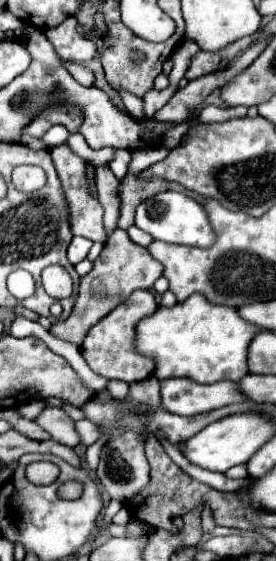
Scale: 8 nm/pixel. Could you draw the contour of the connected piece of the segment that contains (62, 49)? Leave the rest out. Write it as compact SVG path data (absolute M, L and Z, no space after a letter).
M69 16L55 28L45 30L45 36L53 42L57 54L69 62L89 62L97 54L97 44L83 36L77 28L77 20Z

